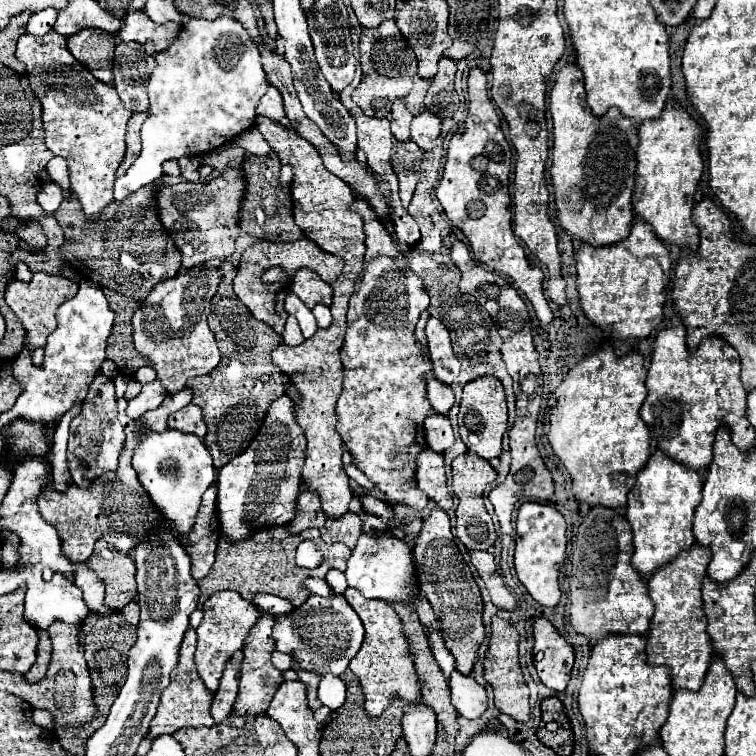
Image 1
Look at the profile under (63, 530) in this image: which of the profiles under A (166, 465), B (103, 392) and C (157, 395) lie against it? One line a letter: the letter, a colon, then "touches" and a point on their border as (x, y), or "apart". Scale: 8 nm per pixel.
A: touches (139, 479)
B: touches (118, 456)
C: touches (127, 414)

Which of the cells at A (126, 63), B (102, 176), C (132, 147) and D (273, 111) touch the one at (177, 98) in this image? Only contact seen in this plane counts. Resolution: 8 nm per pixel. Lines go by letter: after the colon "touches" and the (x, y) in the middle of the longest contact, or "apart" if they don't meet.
A: touches (148, 80)
B: touches (112, 189)
C: touches (124, 172)
D: touches (259, 100)

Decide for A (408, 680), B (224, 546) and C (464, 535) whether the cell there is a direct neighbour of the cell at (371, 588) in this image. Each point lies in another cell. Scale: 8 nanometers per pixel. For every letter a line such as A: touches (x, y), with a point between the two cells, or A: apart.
A: touches (369, 598)
B: touches (347, 560)
C: apart

